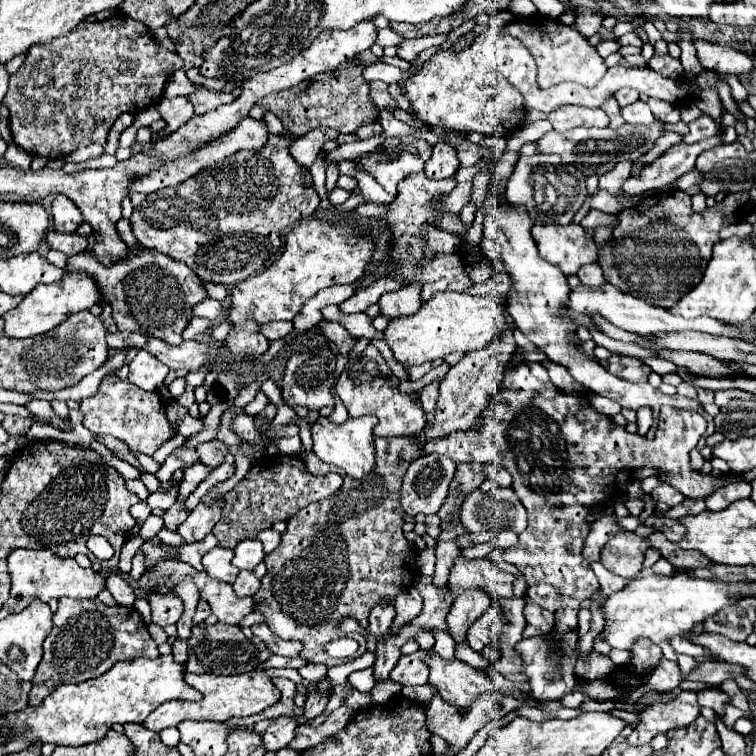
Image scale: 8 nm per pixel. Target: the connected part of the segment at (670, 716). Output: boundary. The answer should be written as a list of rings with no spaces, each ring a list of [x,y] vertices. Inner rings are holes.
[[[684,690],[676,700],[668,704],[656,702],[656,696],[658,692],[650,692],[644,698],[646,702],[654,702],[654,704],[648,704],[644,710],[638,712],[640,722],[628,736],[628,742],[634,746],[648,744],[660,732],[684,728],[692,724],[700,714],[700,704],[696,700],[696,692],[692,690]]]

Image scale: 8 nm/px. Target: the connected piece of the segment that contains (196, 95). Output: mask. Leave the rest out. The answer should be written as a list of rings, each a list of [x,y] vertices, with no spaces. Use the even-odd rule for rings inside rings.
[[[200,86],[196,92],[188,94],[186,98],[192,102],[194,114],[204,114],[208,110],[214,110],[214,108],[234,100],[234,96],[230,92],[212,92],[212,90],[206,90],[204,86]]]

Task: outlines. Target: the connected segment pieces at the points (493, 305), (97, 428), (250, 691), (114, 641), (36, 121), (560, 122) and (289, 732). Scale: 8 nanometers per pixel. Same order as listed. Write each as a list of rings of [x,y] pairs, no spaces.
[[[438,292],[428,302],[424,302],[416,314],[390,320],[384,330],[384,342],[390,346],[394,358],[402,366],[416,366],[416,364],[432,362],[436,358],[444,358],[450,352],[480,350],[480,348],[488,346],[492,342],[492,338],[498,332],[502,332],[502,328],[504,328],[502,300],[506,300],[506,296],[470,296],[464,292]]]
[[[110,374],[102,380],[98,392],[86,400],[82,400],[80,410],[84,412],[82,424],[92,434],[112,434],[120,442],[124,442],[132,452],[154,454],[164,442],[168,442],[174,434],[164,410],[164,402],[156,392],[146,392],[132,386],[126,380],[120,380],[116,374]]]
[[[280,668],[265,671],[250,672],[250,674],[236,674],[236,676],[220,676],[216,674],[192,674],[186,672],[185,680],[190,686],[199,690],[203,698],[200,702],[186,702],[186,700],[170,700],[158,706],[144,722],[148,730],[160,732],[168,726],[176,726],[184,720],[216,720],[224,722],[232,716],[254,716],[272,704],[280,700],[280,690],[274,686],[273,679],[276,677],[289,678],[294,683],[302,683],[303,678],[295,669]]]
[[[60,598],[54,614],[54,630],[44,642],[44,658],[32,678],[32,690],[28,702],[32,706],[42,700],[58,686],[66,682],[86,682],[108,672],[118,660],[132,660],[138,656],[156,658],[158,644],[150,638],[142,616],[126,606],[104,606],[98,598],[94,600],[72,600]]]
[[[118,12],[104,22],[80,22],[64,38],[50,44],[32,46],[20,70],[10,76],[4,104],[10,110],[10,132],[14,142],[32,156],[66,158],[80,146],[106,146],[114,120],[124,112],[142,112],[156,106],[162,98],[168,76],[182,68],[182,58],[154,40],[150,28]]]
[[[560,106],[556,112],[548,114],[548,120],[552,122],[556,132],[572,130],[578,126],[594,126],[594,128],[606,128],[608,116],[600,108],[582,108],[582,106]]]
[[[290,714],[290,716],[278,716],[278,718],[272,718],[268,730],[264,732],[264,748],[266,750],[280,750],[280,748],[286,748],[292,738],[294,738],[294,730],[298,726],[298,720],[296,720],[296,714]]]

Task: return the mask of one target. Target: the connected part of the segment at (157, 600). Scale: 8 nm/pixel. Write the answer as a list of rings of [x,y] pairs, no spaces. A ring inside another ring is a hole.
[[[150,594],[148,602],[152,606],[152,622],[160,626],[176,624],[184,610],[180,598],[174,594]]]

